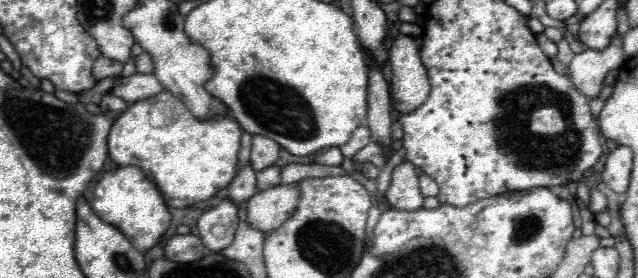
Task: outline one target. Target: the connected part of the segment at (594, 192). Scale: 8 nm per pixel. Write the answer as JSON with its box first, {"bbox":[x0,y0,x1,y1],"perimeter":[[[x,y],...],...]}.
{"bbox":[589,188,607,214],"perimeter":[[[591,188],[591,196],[589,196],[589,210],[593,214],[599,214],[603,210],[607,210],[607,198],[597,190],[597,188]]]}

